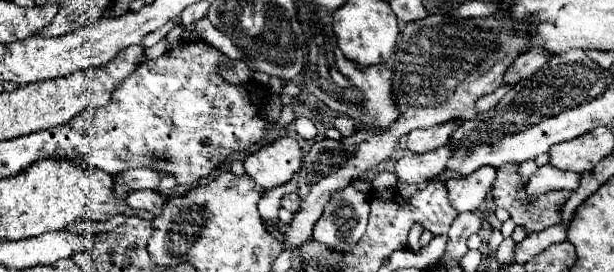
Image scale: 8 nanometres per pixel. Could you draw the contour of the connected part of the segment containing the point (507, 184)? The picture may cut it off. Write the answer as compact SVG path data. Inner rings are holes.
M503 165L497 171L497 179L491 187L491 197L497 207L503 207L509 211L515 225L523 227L527 233L533 233L533 231L541 231L549 225L561 223L561 211L563 211L565 201L571 197L571 191L549 191L545 195L539 195L537 199L529 199L525 185L521 183L521 177L519 177L519 165Z

